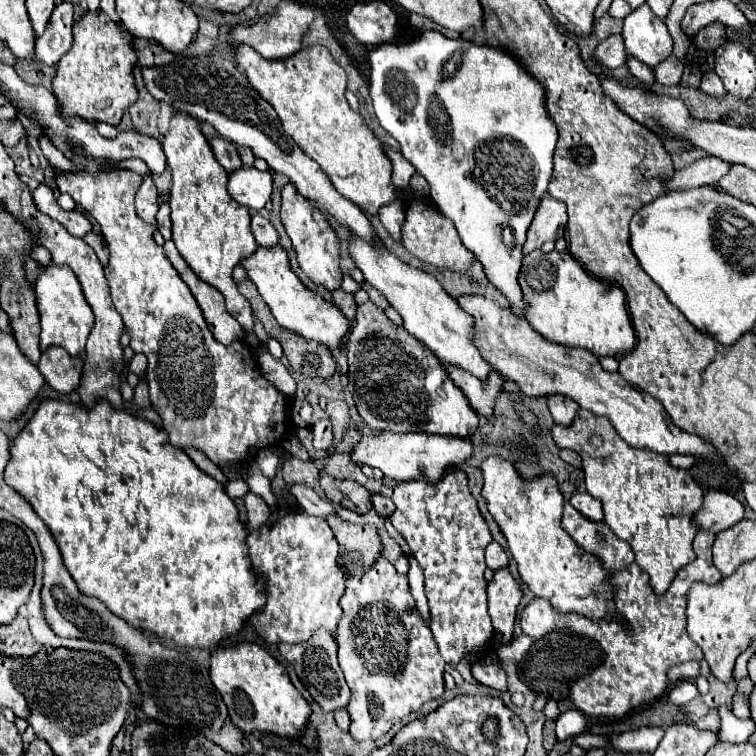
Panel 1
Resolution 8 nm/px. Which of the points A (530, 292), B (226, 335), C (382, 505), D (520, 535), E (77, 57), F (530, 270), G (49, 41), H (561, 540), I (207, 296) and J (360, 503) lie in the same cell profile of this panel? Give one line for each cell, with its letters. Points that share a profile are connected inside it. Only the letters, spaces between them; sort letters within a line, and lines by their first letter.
A F
B I
C
D H
E
G
J

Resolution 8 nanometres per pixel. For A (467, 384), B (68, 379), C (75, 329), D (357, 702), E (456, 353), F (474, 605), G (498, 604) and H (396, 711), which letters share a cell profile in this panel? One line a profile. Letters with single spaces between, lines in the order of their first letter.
A
B
C
D H
E
F
G

